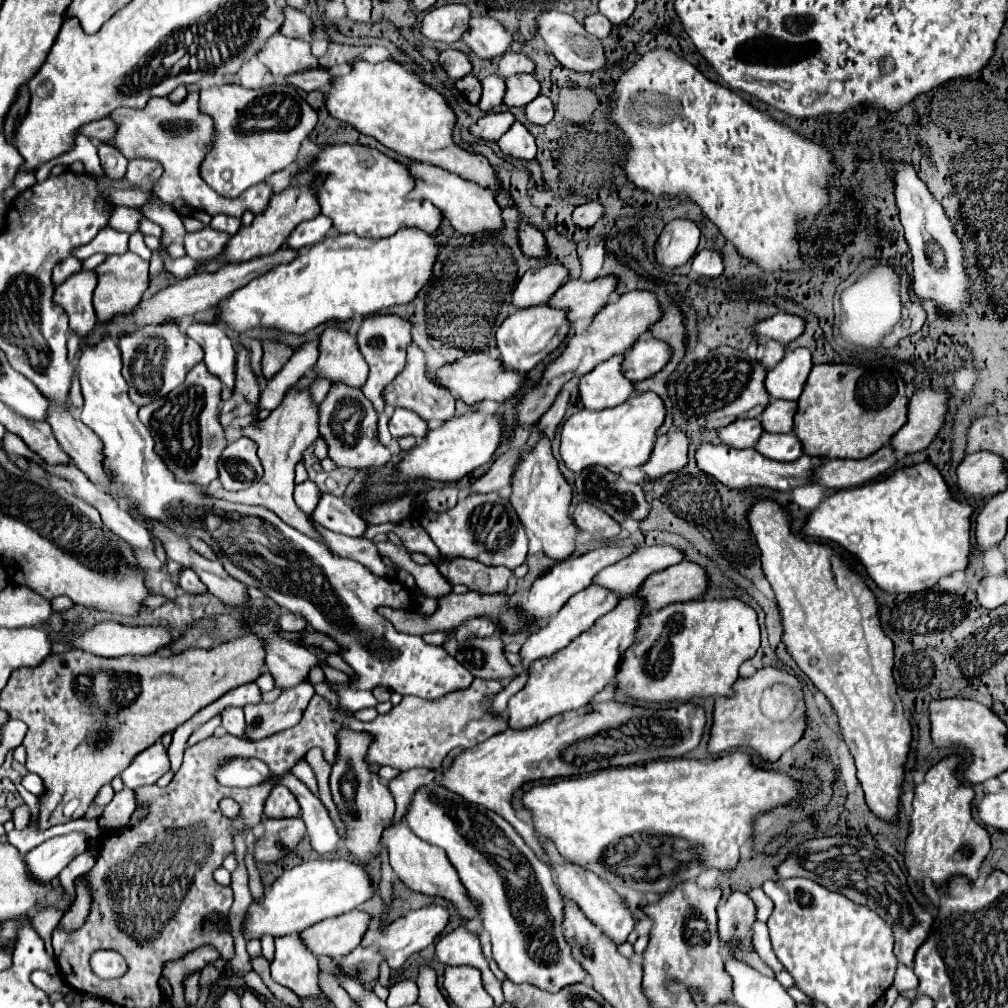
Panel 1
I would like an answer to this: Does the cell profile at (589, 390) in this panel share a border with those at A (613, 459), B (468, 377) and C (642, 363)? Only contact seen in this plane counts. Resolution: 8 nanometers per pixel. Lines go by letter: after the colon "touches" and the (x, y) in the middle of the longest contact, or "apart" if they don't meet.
A: touches (610, 407)
B: apart
C: touches (624, 373)

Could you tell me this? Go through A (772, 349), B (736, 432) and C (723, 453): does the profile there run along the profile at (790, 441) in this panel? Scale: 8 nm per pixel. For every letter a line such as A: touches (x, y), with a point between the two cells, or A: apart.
A: apart
B: touches (758, 439)
C: touches (775, 460)

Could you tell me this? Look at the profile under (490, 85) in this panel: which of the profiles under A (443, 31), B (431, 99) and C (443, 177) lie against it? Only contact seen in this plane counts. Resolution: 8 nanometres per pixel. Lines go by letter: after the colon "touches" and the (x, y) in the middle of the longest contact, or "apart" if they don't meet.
A: apart
B: apart
C: apart

